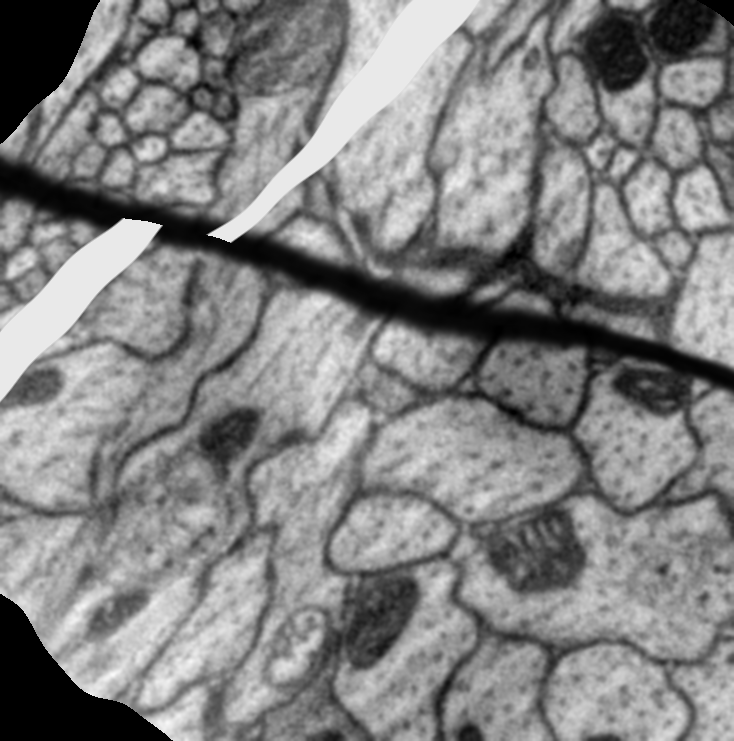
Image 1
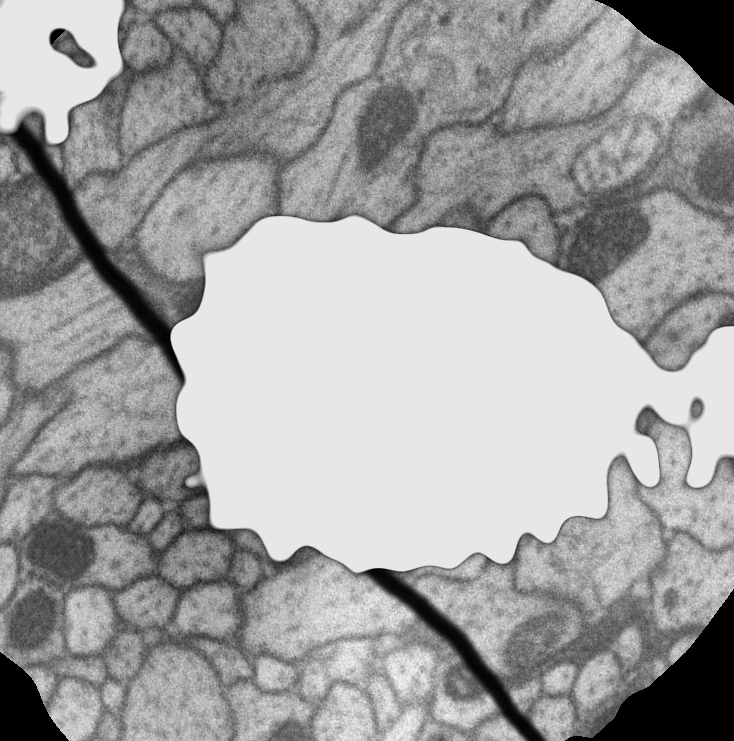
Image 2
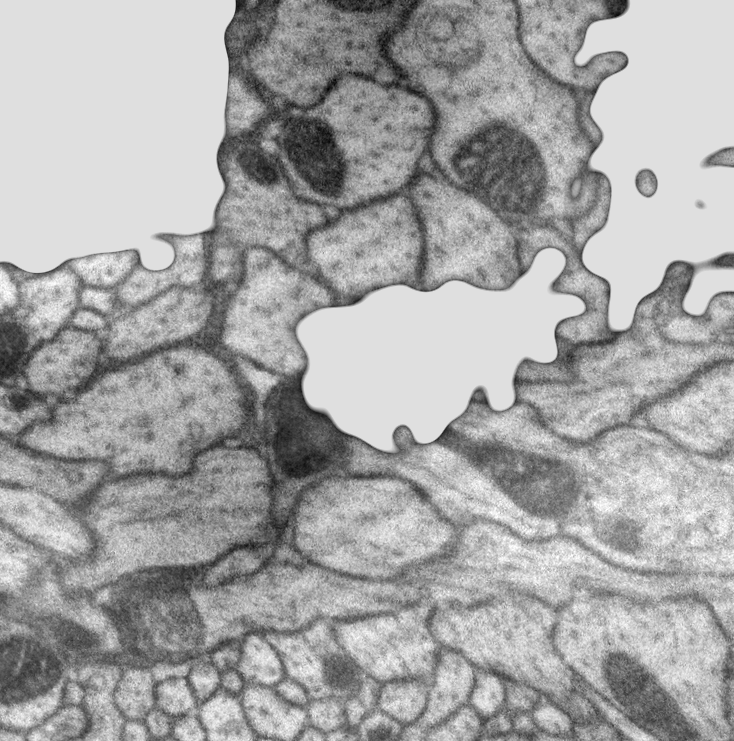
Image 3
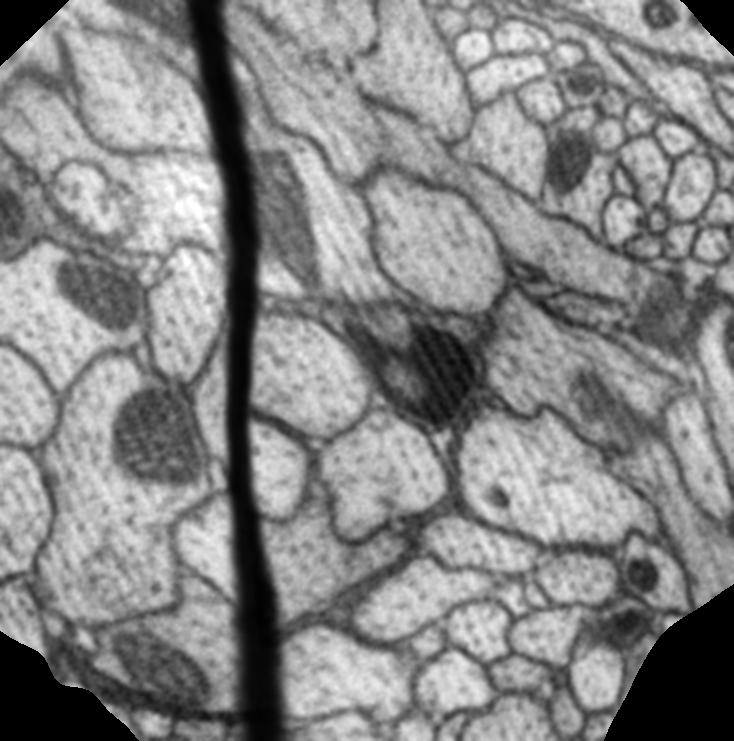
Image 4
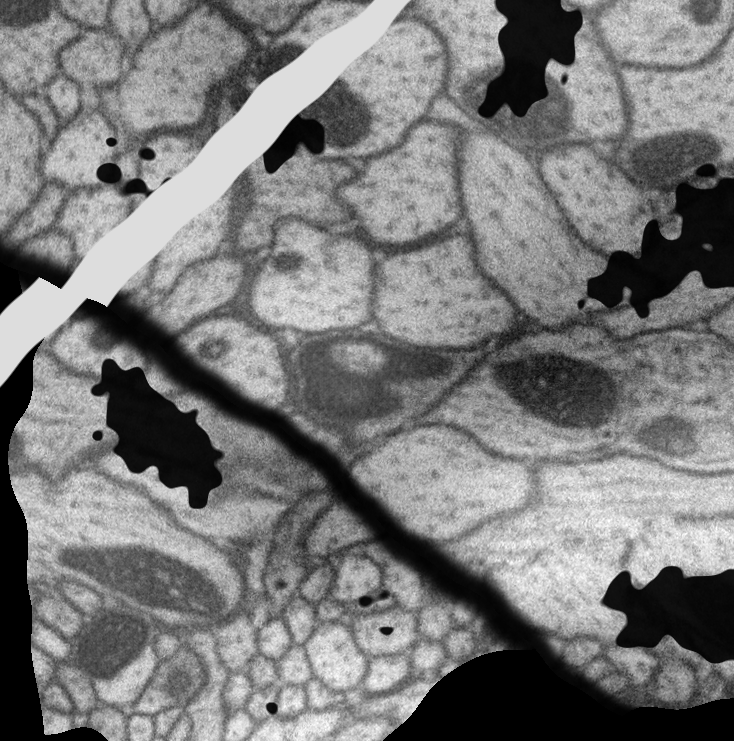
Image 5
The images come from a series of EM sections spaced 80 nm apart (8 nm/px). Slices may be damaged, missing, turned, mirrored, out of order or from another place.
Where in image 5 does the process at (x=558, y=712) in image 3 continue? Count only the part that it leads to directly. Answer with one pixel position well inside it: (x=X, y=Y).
(x=643, y=666)

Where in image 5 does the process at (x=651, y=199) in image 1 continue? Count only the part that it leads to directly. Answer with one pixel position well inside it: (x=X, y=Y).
(x=98, y=220)

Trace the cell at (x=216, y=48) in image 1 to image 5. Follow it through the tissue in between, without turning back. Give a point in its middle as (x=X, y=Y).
(x=274, y=641)

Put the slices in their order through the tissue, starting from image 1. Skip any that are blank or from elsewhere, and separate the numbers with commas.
1, 2, 3, 4, 5

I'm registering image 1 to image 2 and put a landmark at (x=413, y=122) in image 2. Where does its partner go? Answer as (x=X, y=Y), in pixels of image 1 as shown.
(x=238, y=461)

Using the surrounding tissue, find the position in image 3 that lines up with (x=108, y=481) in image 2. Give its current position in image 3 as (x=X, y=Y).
(x=75, y=375)

